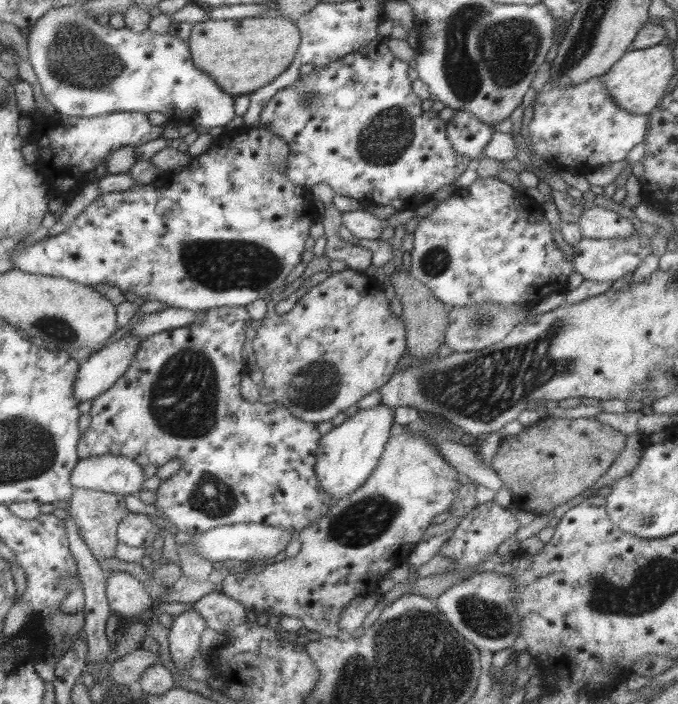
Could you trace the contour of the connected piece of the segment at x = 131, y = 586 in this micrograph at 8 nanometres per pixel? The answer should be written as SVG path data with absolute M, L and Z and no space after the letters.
M122 571L110 572L105 584L105 596L113 613L135 620L151 613L156 605L143 584Z

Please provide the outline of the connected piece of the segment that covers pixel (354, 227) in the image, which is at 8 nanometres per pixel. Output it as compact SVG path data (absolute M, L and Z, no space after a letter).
M362 209L341 212L341 224L357 239L375 240L381 238L388 228L386 219L379 219Z

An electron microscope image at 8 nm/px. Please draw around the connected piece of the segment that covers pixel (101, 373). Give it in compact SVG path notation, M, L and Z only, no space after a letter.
M123 335L118 341L93 351L79 362L73 384L73 397L79 402L99 396L127 370L135 358L139 338Z

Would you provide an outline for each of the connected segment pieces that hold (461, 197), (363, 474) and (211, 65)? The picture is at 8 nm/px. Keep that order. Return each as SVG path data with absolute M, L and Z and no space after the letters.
M478 176L467 188L457 187L450 196L437 202L434 209L428 215L419 218L418 225L412 232L413 248L409 252L409 272L411 276L414 276L419 282L424 284L436 300L443 302L447 307L462 307L467 306L467 304L483 304L483 302L503 304L503 306L519 304L519 306L532 307L551 294L564 292L567 286L567 278L569 278L569 274L574 272L572 261L567 260L563 252L554 244L549 224L550 222L545 218L543 213L542 205L531 197L528 197L520 189L512 188L509 184L497 179L497 177L483 178Z
M379 403L371 408L359 409L357 413L320 436L314 464L315 477L320 490L332 499L331 505L343 496L353 493L369 477L377 466L393 424L393 409Z
M270 16L242 20L207 20L192 25L188 46L192 64L215 80L220 90L231 96L251 94L285 71L300 44L300 31L289 18Z

